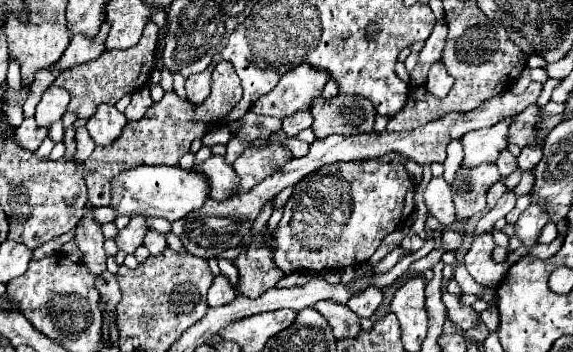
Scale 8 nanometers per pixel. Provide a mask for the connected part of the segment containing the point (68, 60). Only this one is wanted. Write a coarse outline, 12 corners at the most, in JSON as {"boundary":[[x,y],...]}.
{"boundary":[[110,24],[98,36],[72,36],[52,70],[70,70],[104,52]]}

